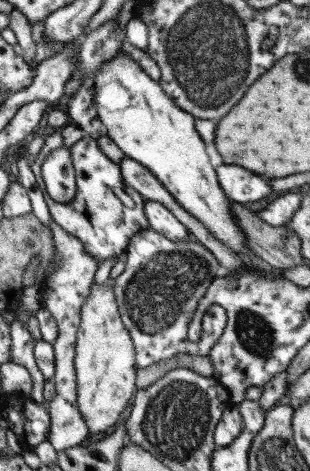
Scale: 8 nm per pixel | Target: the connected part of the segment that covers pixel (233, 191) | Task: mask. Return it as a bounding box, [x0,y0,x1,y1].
[214,163,271,203]

